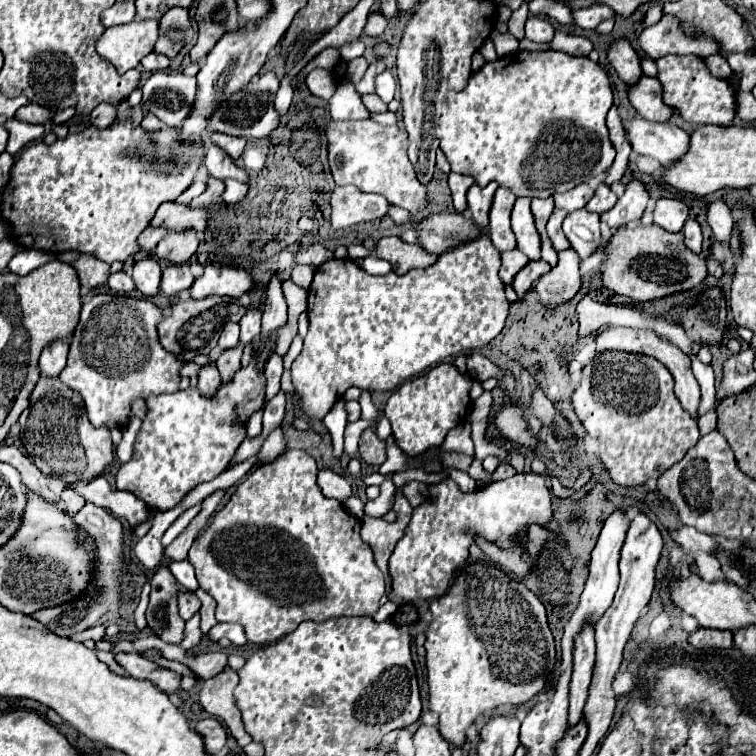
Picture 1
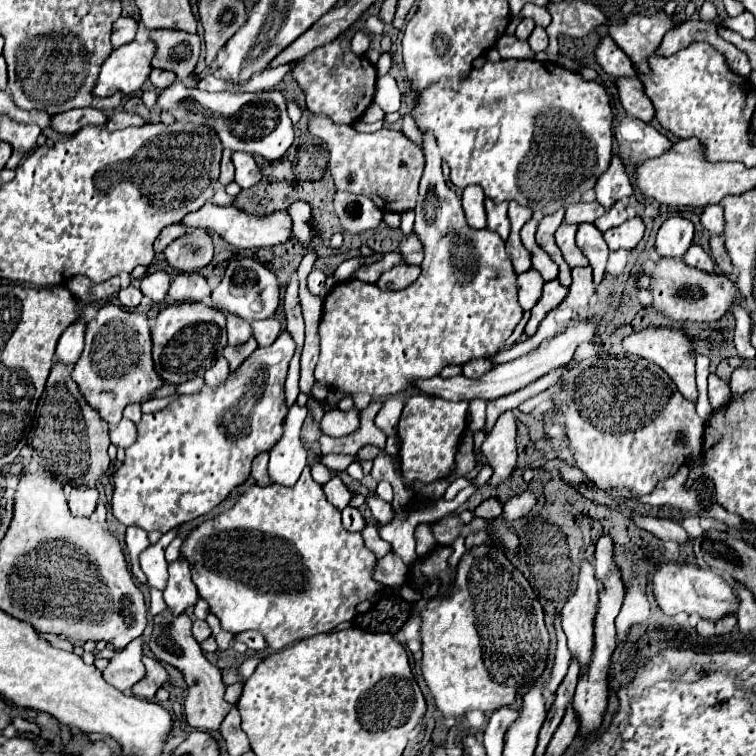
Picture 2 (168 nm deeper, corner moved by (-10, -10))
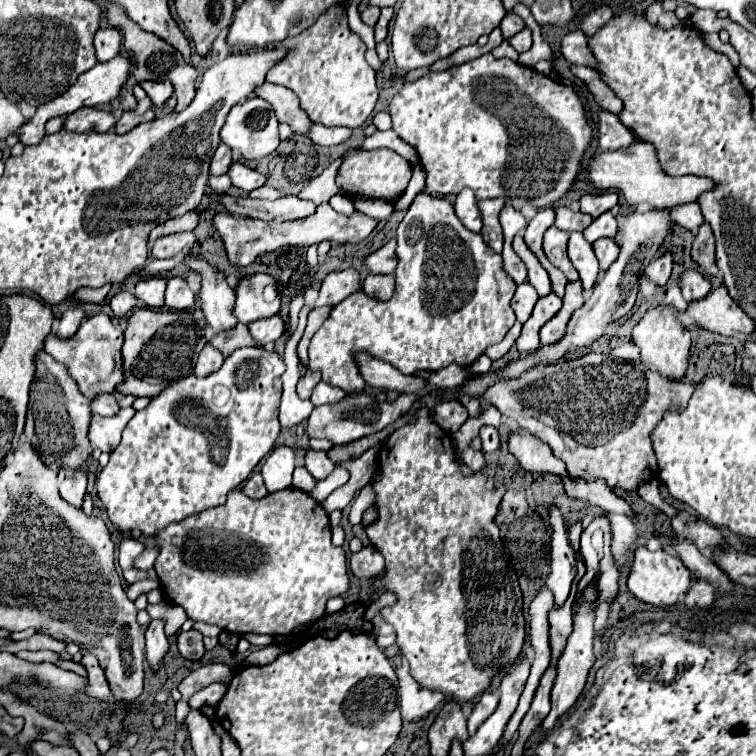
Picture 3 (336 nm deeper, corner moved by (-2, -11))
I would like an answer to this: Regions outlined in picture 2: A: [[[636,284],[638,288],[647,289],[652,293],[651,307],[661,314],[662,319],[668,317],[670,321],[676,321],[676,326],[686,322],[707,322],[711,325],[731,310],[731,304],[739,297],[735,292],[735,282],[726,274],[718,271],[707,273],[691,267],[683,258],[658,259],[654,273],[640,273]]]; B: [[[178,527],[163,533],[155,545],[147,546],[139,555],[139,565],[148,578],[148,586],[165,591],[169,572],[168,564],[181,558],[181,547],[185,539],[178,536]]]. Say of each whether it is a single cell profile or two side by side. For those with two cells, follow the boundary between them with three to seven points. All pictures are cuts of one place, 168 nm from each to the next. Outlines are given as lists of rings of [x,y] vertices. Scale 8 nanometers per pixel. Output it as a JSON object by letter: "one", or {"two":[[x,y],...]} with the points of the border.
{"A":"one","B":{"two":[[178,537],[164,551],[165,558],[169,562]]}}

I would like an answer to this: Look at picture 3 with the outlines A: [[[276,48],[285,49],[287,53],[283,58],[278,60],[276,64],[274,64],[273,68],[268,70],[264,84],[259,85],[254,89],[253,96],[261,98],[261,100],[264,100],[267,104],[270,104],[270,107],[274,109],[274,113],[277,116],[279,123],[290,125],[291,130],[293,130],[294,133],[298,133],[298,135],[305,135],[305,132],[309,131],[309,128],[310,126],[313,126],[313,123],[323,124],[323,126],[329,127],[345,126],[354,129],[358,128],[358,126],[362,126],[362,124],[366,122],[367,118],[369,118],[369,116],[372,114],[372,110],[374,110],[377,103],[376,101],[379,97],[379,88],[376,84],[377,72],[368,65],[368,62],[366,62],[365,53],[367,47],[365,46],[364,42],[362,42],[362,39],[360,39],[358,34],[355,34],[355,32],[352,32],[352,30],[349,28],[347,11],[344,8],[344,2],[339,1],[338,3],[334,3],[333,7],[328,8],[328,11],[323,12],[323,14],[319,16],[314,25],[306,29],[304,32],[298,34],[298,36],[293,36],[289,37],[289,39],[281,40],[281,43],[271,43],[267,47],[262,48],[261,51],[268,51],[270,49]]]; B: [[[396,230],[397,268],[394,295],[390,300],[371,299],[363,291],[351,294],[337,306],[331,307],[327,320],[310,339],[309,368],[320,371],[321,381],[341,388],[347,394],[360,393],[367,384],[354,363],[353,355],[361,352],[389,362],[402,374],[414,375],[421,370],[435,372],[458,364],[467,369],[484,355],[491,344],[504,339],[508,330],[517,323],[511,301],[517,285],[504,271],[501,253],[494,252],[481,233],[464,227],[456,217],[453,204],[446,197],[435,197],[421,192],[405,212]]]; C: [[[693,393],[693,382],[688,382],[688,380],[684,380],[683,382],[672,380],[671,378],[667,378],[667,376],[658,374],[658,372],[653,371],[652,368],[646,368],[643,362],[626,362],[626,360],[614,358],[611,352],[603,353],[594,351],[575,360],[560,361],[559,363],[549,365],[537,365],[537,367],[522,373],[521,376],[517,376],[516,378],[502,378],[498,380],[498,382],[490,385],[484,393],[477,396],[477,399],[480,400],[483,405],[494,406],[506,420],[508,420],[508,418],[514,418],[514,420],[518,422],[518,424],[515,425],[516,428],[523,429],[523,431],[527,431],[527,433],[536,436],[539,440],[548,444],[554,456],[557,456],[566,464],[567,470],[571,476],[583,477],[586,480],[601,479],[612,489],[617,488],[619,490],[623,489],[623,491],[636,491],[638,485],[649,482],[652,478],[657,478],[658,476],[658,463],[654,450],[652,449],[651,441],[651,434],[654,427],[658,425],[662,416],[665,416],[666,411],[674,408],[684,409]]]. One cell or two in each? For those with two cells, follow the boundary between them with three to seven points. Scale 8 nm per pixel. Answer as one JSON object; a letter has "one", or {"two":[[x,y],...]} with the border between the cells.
{"A":{"two":[[264,81],[278,83],[287,87],[297,98],[299,107],[313,122]]},"B":"one","C":"one"}

